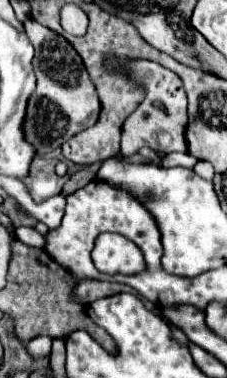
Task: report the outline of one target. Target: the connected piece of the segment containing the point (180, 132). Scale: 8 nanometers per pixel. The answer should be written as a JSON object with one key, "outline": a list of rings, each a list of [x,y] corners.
{"outline":[[[131,60],[127,64],[129,78],[133,78],[147,90],[147,102],[129,115],[122,127],[120,154],[133,156],[139,148],[147,146],[163,152],[185,152],[185,128],[187,128],[187,96],[179,76],[158,63],[149,60]]]}

